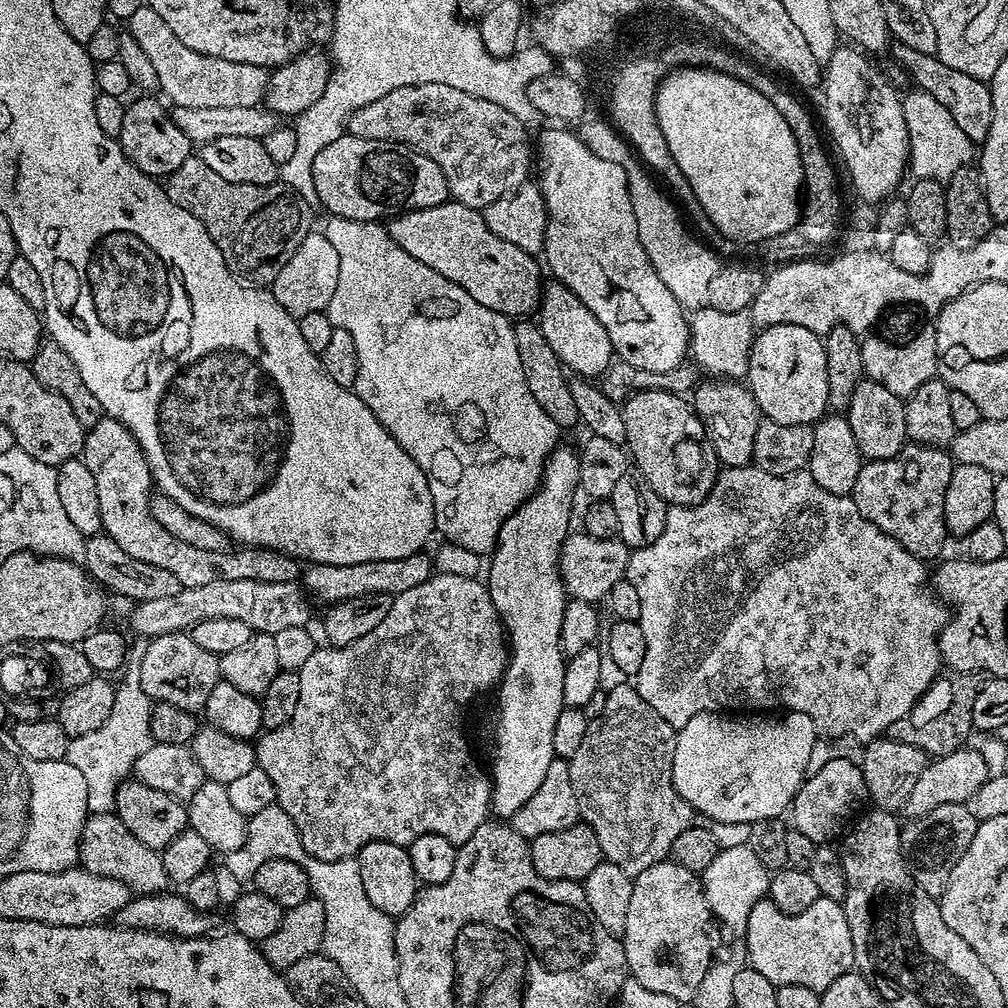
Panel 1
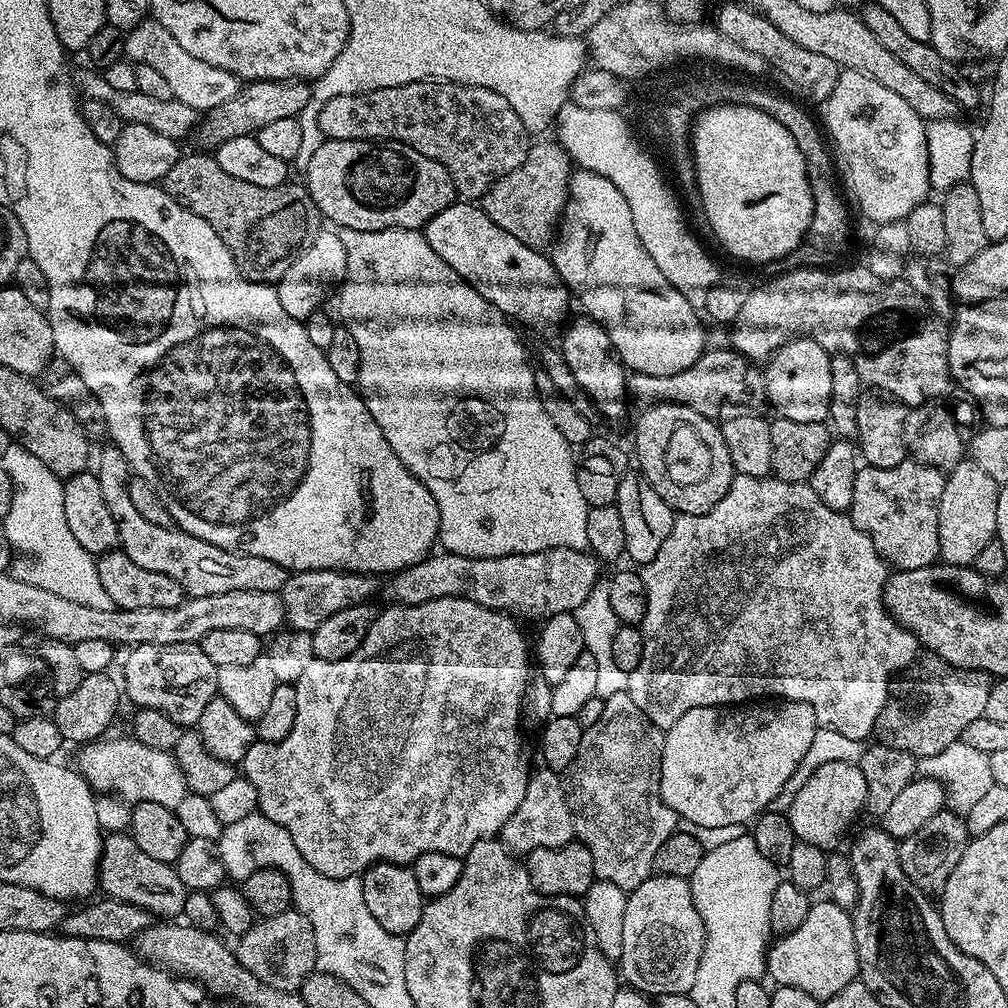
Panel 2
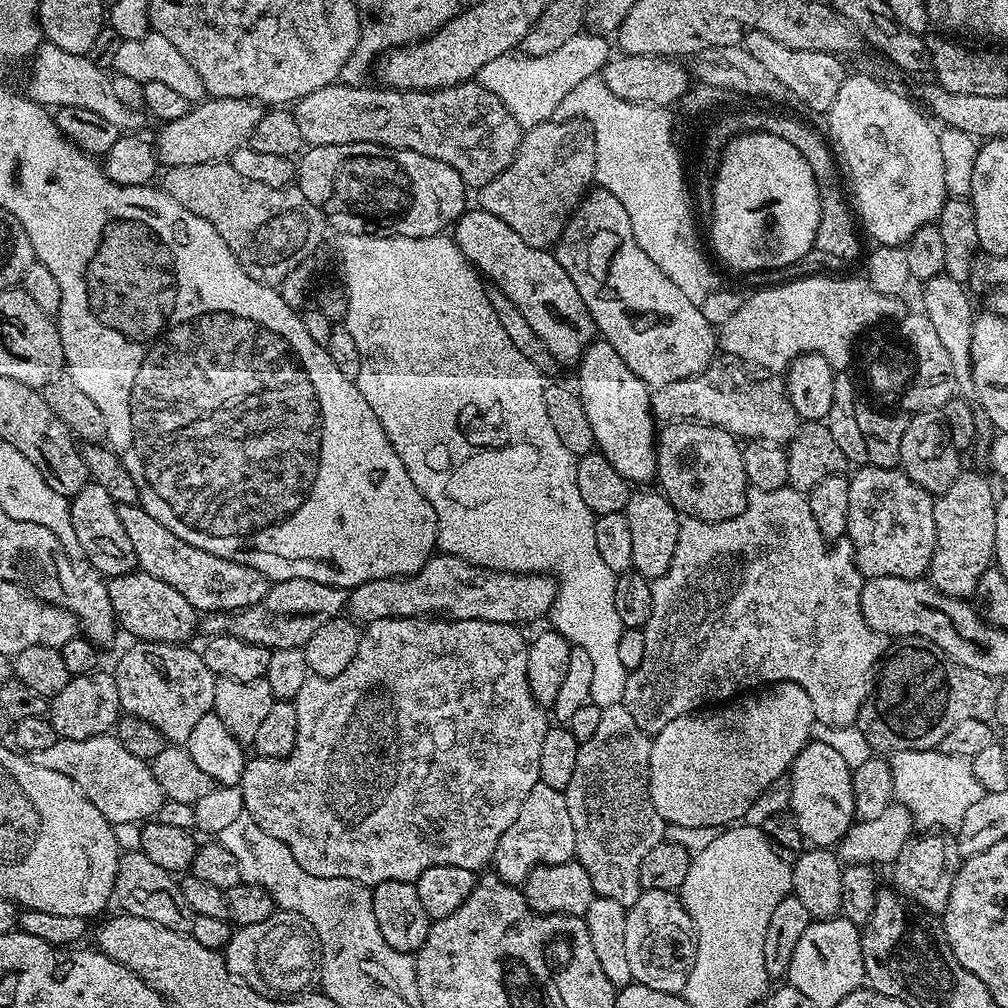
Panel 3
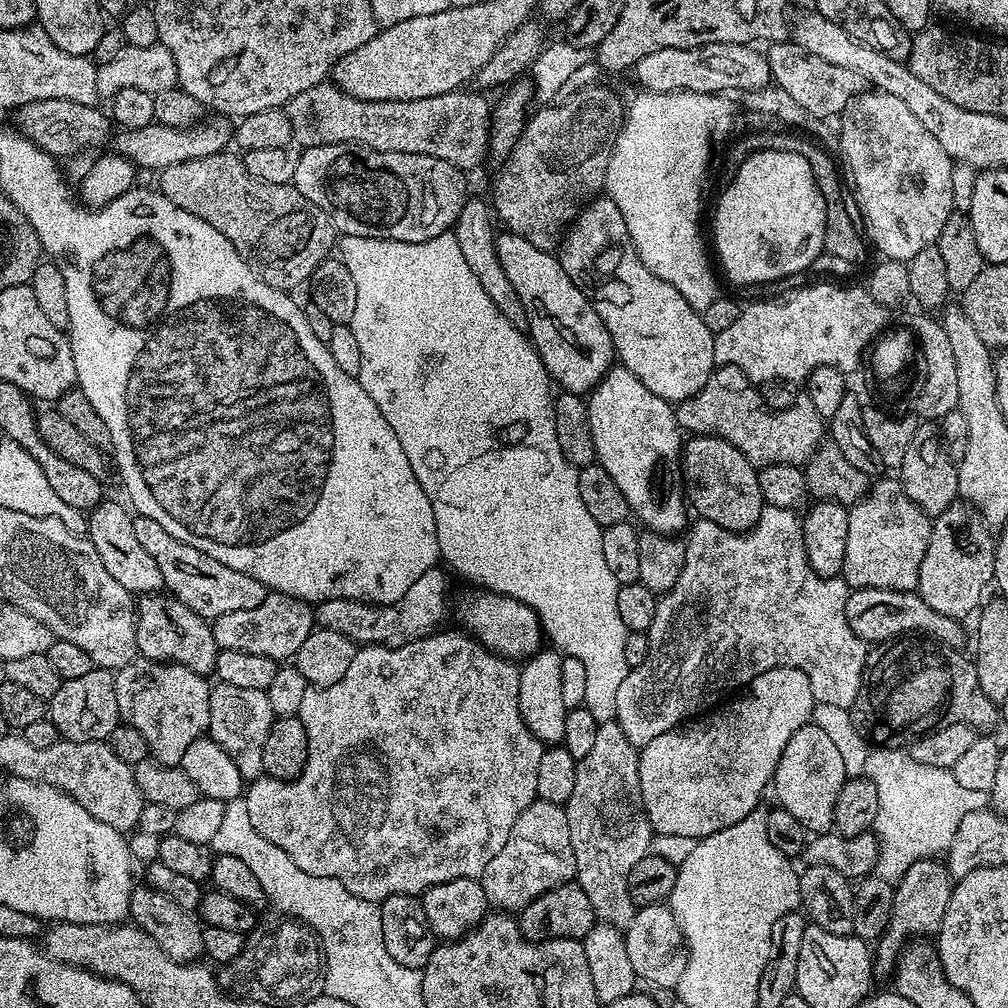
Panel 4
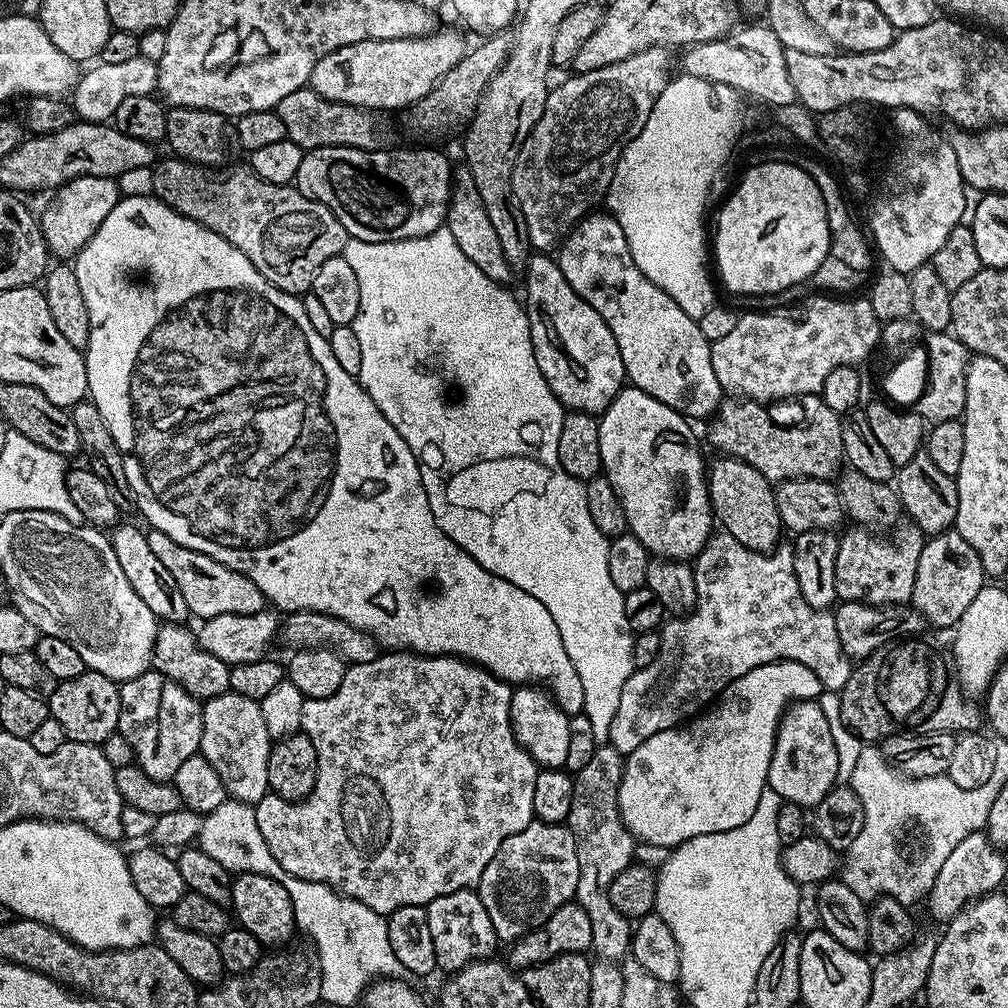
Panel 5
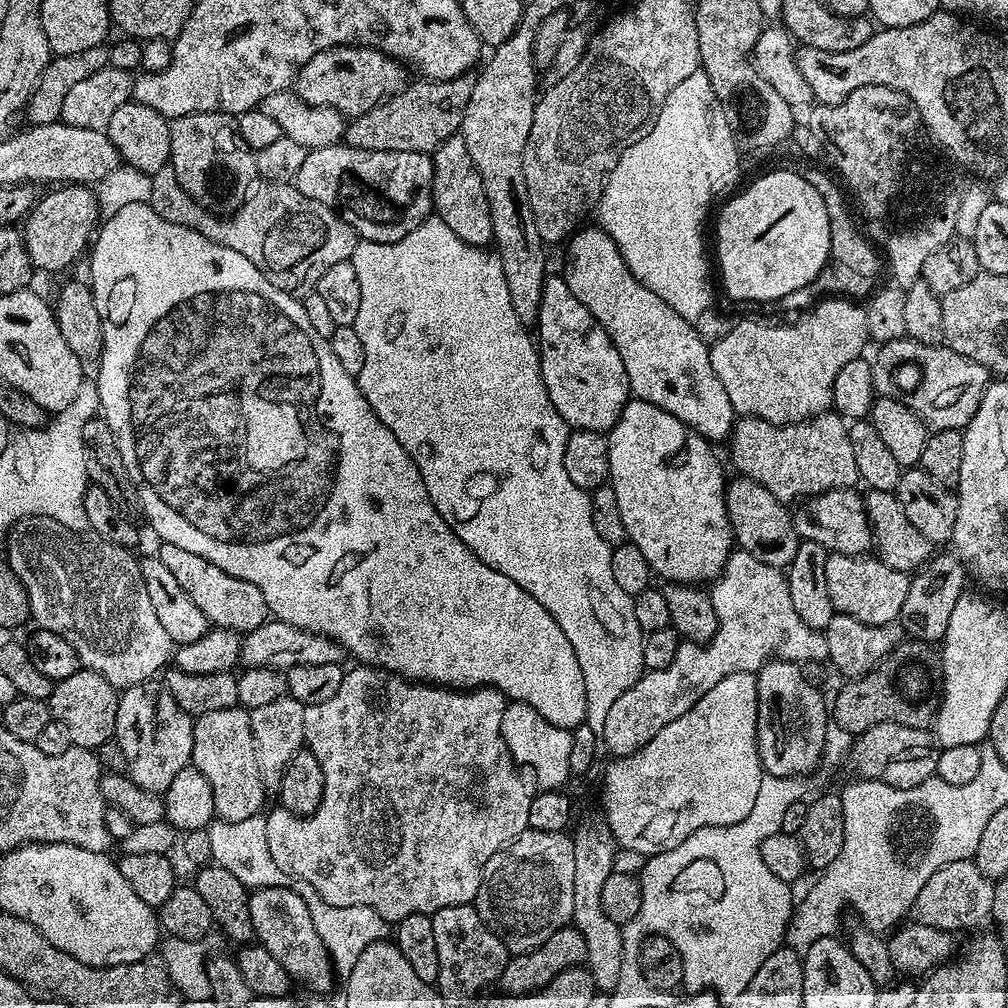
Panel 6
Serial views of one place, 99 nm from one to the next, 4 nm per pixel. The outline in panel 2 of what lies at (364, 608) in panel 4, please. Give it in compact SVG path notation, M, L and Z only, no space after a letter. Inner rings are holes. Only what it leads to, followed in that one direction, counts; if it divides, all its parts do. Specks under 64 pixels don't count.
M551 546L541 552L528 552L525 556L498 558L470 558L446 551L436 555L429 554L401 572L389 575L389 601L421 604L434 598L453 596L517 618L529 616L539 621L554 614L575 613L582 602L588 600L588 595L597 591L596 579L601 568L595 556L576 546Z

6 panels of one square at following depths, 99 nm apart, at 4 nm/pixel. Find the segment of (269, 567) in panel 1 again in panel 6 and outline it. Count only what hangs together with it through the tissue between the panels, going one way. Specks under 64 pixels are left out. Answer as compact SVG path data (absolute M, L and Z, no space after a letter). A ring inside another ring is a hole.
M161 543L159 547L160 561L166 566L166 570L170 570L170 574L174 574L175 581L178 586L182 586L190 602L194 602L194 606L198 606L198 610L206 614L209 625L247 634L258 630L258 626L269 619L268 603L258 586L242 578L234 578L234 574L226 574L226 570L214 566L214 562L198 554L190 554L190 550L182 550L182 546Z

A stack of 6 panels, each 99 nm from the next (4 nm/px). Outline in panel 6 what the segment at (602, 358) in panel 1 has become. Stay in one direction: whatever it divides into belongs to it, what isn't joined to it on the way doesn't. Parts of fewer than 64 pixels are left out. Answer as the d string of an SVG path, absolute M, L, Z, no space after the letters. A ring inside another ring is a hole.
M629 399L618 422L607 433L608 437L608 474L610 477L610 487L614 490L614 498L618 498L618 514L622 514L622 526L626 526L628 540L642 550L642 555L646 557L646 562L652 567L653 573L657 577L661 576L664 582L700 582L696 580L705 580L711 582L719 576L720 571L726 566L730 553L734 548L734 537L732 535L732 523L728 520L728 507L724 501L726 491L726 475L724 468L720 465L718 457L712 453L713 445L705 440L703 436L690 426L683 424L674 414L662 410L645 400Z

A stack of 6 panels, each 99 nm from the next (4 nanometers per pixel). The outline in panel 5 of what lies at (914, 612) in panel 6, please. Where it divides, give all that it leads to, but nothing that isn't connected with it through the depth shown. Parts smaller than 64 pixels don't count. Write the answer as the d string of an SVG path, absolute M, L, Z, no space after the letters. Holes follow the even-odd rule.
M955 530L940 532L925 539L922 558L918 558L918 574L914 578L911 607L923 614L925 621L936 628L955 629L966 606L974 602L974 594L986 587L986 573L982 558Z

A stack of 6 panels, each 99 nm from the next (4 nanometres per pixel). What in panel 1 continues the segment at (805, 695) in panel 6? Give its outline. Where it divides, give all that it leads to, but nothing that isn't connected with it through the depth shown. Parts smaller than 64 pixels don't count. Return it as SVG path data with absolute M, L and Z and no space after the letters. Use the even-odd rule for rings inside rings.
M833 758L822 766L822 770L811 773L792 799L790 817L794 828L806 834L814 844L827 845L836 831L839 833L845 827L844 819L851 817L857 811L856 803L865 799L868 787L864 781L864 769L852 760Z

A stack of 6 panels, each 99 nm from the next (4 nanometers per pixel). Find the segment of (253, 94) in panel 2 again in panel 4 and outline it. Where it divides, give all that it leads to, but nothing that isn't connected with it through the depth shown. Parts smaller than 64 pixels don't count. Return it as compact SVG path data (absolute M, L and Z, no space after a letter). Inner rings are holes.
M216 114L211 118L193 124L190 128L171 128L155 122L141 128L126 128L117 131L111 137L110 144L116 147L113 148L115 155L131 160L140 170L159 170L178 162L190 162L194 158L210 158L210 154L225 151L234 140L233 125L225 117Z

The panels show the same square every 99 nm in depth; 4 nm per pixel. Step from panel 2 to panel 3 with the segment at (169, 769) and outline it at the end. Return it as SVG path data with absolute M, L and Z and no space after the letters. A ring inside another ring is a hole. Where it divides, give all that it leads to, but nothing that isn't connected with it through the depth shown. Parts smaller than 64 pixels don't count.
M112 734L85 740L58 738L54 746L47 750L31 753L30 759L38 766L46 766L58 770L58 774L66 774L66 778L74 781L82 794L90 798L94 806L98 806L100 813L111 825L140 822L145 818L155 817L166 799L162 786L158 786L158 778L154 778L151 763L130 754Z

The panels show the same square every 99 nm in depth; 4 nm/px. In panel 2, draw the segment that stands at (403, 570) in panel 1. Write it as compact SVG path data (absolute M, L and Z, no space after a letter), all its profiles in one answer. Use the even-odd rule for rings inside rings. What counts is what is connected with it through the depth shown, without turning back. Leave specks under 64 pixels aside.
M306 570L291 573L286 586L278 594L284 601L284 619L294 632L312 633L330 614L346 610L346 606L369 603L376 592L375 575L367 572L335 572L334 570Z

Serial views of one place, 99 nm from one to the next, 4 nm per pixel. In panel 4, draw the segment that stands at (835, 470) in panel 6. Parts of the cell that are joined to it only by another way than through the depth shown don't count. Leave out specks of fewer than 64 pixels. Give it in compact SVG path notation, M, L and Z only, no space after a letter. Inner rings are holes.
M724 370L713 371L706 386L702 386L698 394L675 405L676 421L680 423L681 429L688 434L722 438L730 442L730 446L742 450L749 462L757 466L807 464L826 436L826 421L820 417L818 410L814 410L814 402L810 402L806 394L800 394L789 408L768 413L763 398L756 393L759 391L752 386L740 388L740 384L742 380L739 375Z

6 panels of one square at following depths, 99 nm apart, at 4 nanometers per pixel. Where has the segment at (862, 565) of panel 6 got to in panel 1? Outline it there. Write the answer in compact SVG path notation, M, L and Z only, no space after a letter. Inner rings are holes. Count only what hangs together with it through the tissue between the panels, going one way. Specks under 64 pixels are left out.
M909 442L894 458L861 463L858 482L854 482L852 501L866 519L878 526L878 530L894 538L910 550L910 554L925 562L935 561L944 543L950 540L944 521L944 507L946 486L950 486L953 467L954 461L944 448Z

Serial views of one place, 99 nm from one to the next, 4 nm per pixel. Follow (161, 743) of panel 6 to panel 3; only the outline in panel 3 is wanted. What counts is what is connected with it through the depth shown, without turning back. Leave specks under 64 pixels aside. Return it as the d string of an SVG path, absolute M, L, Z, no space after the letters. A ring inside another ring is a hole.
M132 642L114 667L118 702L129 716L150 722L172 746L187 745L190 733L204 715L214 709L217 677L203 655L184 644Z

